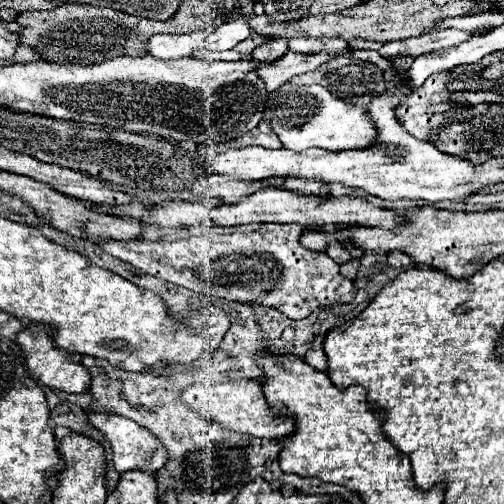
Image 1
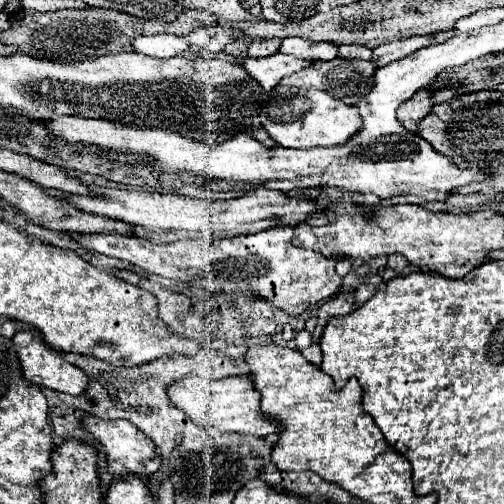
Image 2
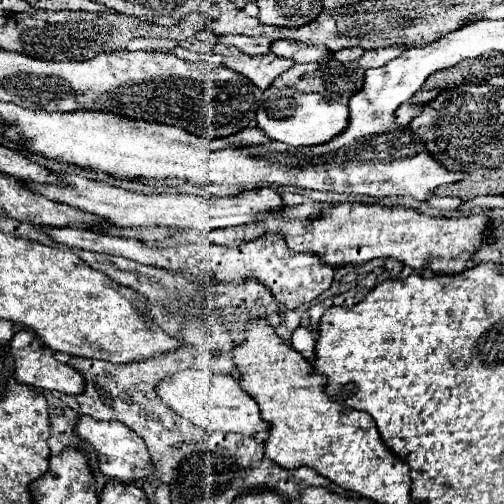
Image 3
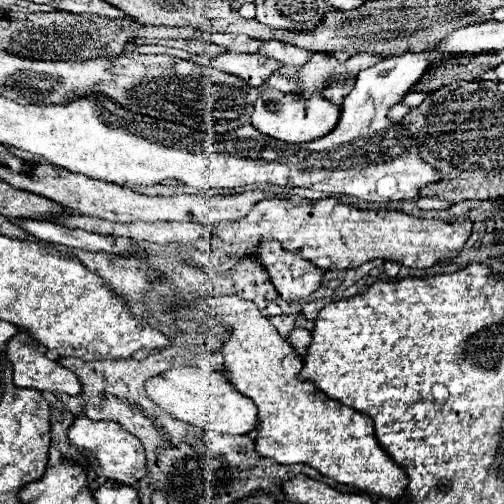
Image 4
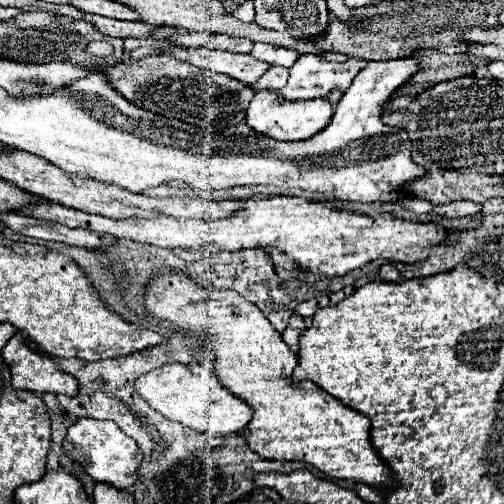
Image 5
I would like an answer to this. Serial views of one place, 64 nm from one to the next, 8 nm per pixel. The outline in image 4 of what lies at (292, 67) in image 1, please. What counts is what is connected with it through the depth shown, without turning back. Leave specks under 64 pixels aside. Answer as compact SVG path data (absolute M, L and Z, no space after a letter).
M224 52L216 56L194 54L192 62L240 76L248 86L260 86L276 68L280 68L276 60L268 60L260 54L234 54L234 52Z

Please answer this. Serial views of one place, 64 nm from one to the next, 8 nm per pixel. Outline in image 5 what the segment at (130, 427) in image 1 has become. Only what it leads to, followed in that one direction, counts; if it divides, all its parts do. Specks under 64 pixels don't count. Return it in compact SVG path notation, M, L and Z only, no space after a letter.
M80 418L68 428L64 438L64 454L82 466L82 470L94 478L96 482L108 482L118 490L126 490L136 482L136 468L142 462L142 452L136 442L126 436L112 420L94 420L94 418Z

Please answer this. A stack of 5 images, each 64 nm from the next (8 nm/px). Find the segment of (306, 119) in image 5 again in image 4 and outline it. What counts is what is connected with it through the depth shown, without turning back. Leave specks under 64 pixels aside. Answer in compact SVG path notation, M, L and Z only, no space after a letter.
M264 92L254 104L252 110L252 126L260 130L262 134L270 138L278 138L280 142L286 144L298 144L298 142L310 142L316 140L324 134L328 134L338 120L338 106L328 102L324 96L314 96L314 98L298 98L294 94L284 94L284 92Z

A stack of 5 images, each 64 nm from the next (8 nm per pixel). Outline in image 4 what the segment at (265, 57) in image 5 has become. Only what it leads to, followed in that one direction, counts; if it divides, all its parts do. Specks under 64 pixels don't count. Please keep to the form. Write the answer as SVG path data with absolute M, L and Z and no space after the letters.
M276 40L264 42L260 46L258 54L266 56L266 58L274 58L274 60L278 60L284 66L300 66L300 64L304 64L304 60L308 60L308 56L312 56L312 52L308 52L308 50L294 48L294 46L276 42Z

